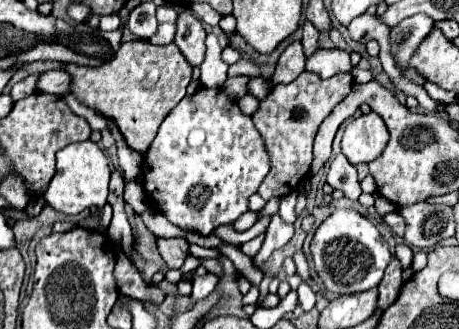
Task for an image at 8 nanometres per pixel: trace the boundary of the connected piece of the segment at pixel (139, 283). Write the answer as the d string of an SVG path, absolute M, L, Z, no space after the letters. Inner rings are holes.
M120 249L116 251L114 277L116 277L116 283L118 283L119 293L122 295L134 297L143 303L156 303L156 305L160 305L164 301L164 293L154 285L146 285L140 277L138 269L134 269L130 265L128 257Z

